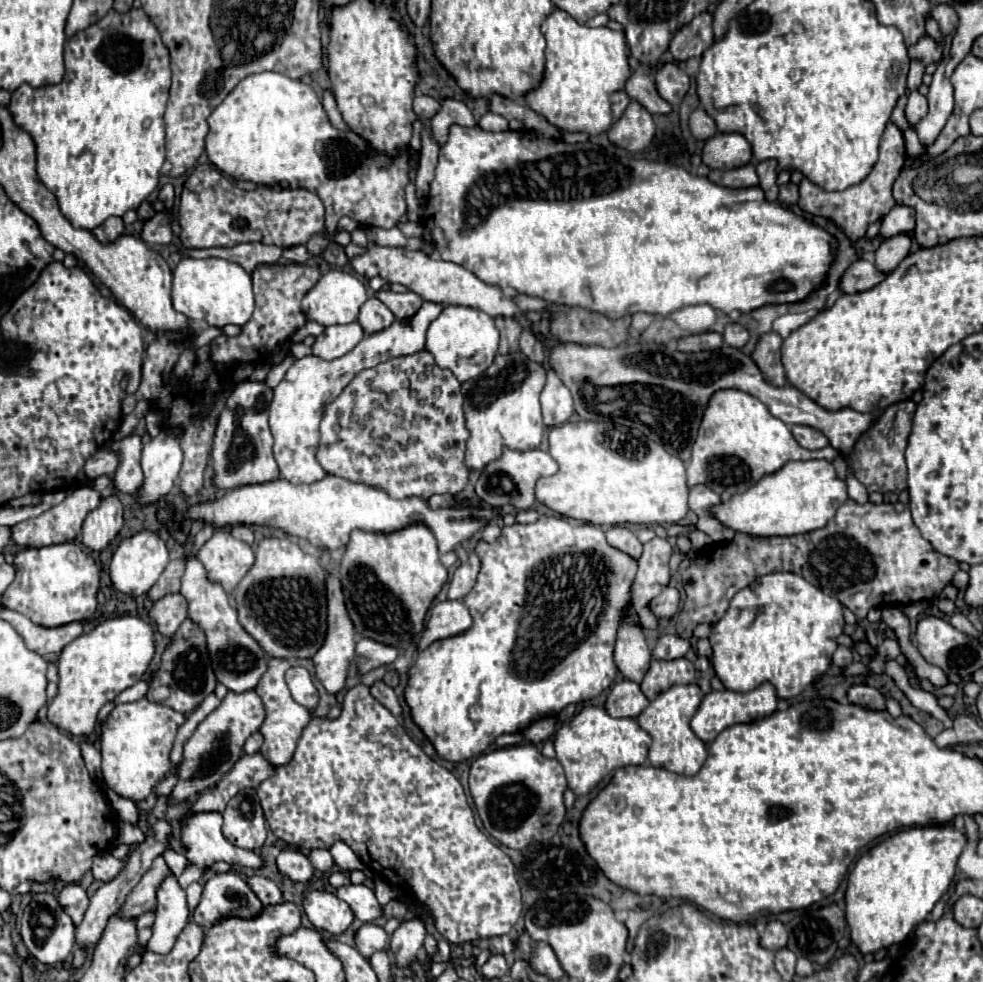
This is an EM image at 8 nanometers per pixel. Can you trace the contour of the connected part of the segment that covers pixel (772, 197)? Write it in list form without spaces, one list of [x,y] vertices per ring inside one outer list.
[[[764,160],[764,162],[756,164],[758,178],[760,178],[760,188],[764,190],[766,200],[770,200],[770,202],[778,200],[778,184],[776,184],[778,172],[776,172],[776,166],[778,166],[776,160]]]

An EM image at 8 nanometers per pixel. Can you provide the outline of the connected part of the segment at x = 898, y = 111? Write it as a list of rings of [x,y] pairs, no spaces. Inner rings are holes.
[[[903,95],[898,100],[894,110],[892,111],[890,118],[891,122],[894,122],[894,124],[896,124],[896,126],[898,126],[900,130],[906,130],[906,128],[910,128],[910,122],[906,120],[904,114],[906,103],[907,103],[907,96]]]

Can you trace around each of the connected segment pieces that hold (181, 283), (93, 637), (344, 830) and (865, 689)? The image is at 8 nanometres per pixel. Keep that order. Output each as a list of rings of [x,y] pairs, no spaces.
[[[182,258],[172,272],[172,304],[174,310],[186,314],[190,320],[204,320],[208,326],[236,324],[244,326],[254,312],[254,294],[250,274],[236,262],[208,258]]]
[[[116,616],[100,622],[92,632],[74,638],[58,658],[58,694],[48,706],[48,720],[74,734],[88,736],[96,726],[98,710],[122,690],[134,686],[154,658],[154,626],[138,616]]]
[[[364,684],[346,692],[338,720],[314,718],[304,728],[294,760],[274,768],[274,776],[258,786],[258,798],[270,830],[286,844],[300,846],[308,852],[314,848],[330,848],[336,840],[342,840],[382,878],[392,884],[410,886],[410,894],[430,908],[438,920],[436,930],[452,944],[504,936],[522,912],[514,864],[508,854],[478,830],[458,778],[426,756],[392,712]]]
[[[864,684],[850,688],[848,702],[858,704],[858,706],[868,708],[868,710],[886,710],[884,696],[876,688],[870,688],[870,686],[864,686]]]

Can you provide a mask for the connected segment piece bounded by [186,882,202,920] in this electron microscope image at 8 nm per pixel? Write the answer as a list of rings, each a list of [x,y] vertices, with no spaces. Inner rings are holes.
[[[194,882],[194,884],[190,884],[190,886],[186,888],[186,900],[188,900],[188,908],[190,908],[190,920],[192,920],[194,908],[196,908],[198,902],[200,902],[200,896],[202,896],[202,886],[200,886],[198,882]]]

